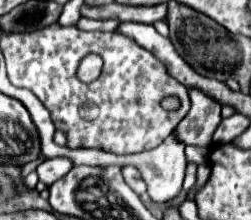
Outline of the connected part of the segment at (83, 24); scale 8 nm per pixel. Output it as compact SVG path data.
M81 18L77 22L77 28L81 30L117 30L117 24L121 24L119 20L89 20L89 18Z

